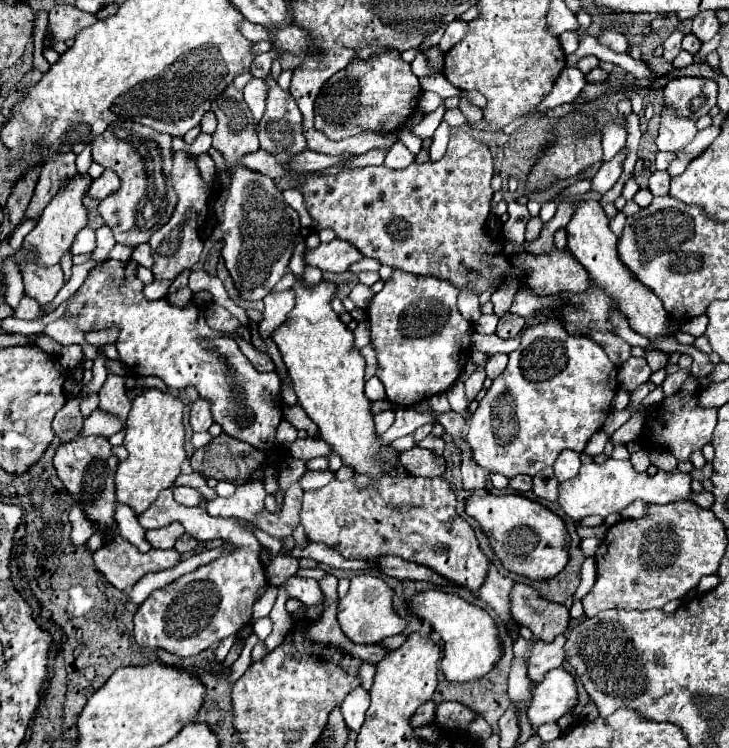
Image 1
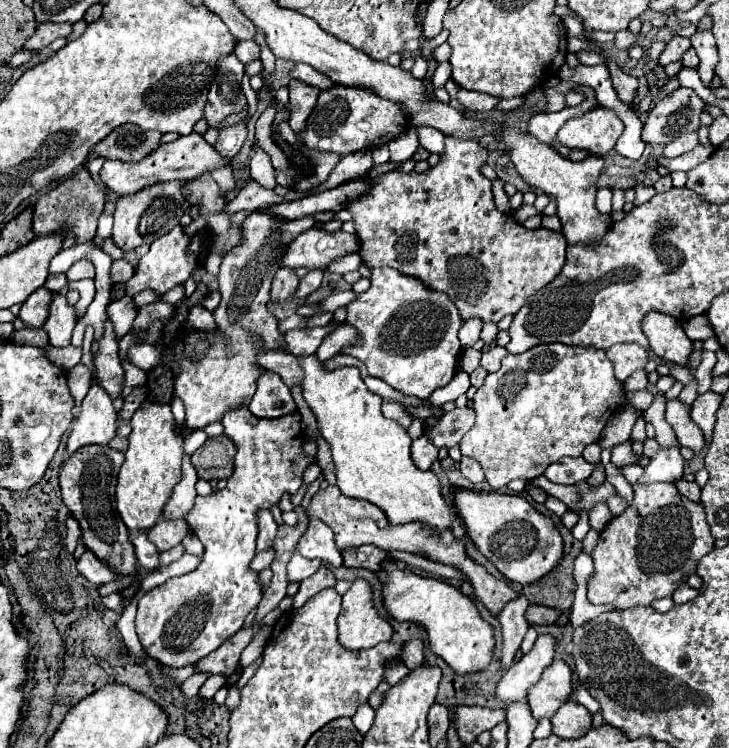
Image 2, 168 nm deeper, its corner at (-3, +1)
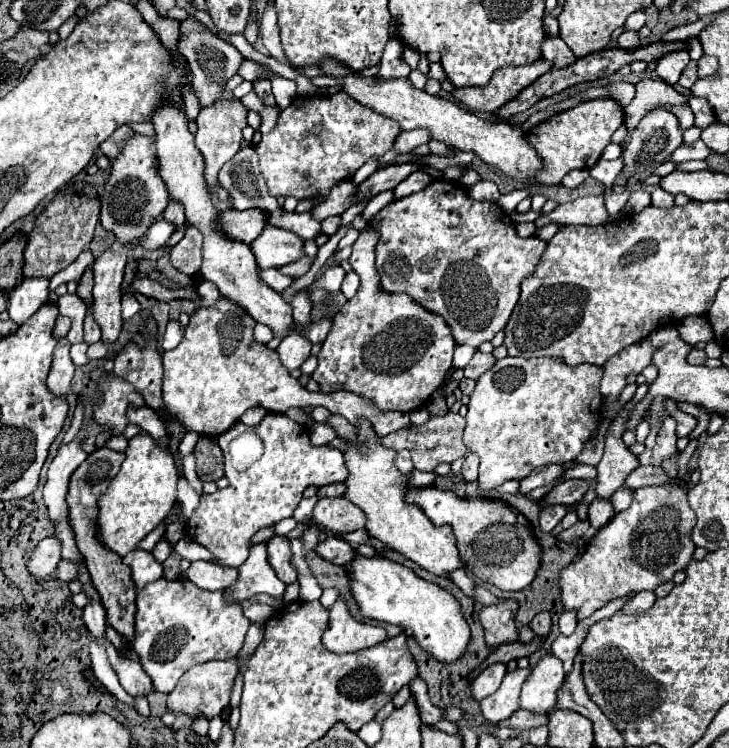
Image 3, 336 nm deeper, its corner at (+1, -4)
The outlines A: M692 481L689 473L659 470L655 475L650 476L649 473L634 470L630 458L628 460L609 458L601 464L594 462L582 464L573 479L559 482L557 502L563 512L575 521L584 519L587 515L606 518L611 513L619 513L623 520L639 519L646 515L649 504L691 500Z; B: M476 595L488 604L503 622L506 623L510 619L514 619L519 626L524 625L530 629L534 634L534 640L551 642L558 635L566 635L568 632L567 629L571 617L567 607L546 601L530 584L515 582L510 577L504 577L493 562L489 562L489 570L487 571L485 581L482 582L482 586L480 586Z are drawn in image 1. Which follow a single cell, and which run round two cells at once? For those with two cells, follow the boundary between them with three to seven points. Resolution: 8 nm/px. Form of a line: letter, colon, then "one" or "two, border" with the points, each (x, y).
A: two, border (648, 504), (641, 499), (633, 500), (619, 514)
B: two, border (515, 582), (508, 593), (512, 618)

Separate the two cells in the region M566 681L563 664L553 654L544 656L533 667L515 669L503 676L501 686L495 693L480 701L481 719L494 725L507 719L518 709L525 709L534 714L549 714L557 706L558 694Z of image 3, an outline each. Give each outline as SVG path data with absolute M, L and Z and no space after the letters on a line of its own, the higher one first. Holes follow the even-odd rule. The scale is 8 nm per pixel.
M553 654L544 656L532 667L520 692L520 709L534 714L549 714L557 706L558 694L566 681L563 664Z
M529 665L525 669L507 672L499 689L480 701L481 719L491 725L510 719L520 709L520 692L531 671L532 666Z

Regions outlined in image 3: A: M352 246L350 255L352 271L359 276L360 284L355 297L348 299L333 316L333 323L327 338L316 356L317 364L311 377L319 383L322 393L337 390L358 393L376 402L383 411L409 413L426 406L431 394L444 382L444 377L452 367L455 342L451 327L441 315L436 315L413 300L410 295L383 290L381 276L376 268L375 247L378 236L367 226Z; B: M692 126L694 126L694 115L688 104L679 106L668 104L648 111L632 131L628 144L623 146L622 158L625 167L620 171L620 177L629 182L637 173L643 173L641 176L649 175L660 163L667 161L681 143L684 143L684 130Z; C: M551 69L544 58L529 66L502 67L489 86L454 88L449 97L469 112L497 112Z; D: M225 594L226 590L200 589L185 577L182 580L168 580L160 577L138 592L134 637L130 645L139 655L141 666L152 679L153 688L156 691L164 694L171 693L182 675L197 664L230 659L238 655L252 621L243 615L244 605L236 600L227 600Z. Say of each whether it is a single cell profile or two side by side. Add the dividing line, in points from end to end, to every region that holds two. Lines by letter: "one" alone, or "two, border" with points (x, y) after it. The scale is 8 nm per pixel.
A: one
B: two, border (663, 108), (669, 110), (676, 117), (683, 130)
C: one
D: one

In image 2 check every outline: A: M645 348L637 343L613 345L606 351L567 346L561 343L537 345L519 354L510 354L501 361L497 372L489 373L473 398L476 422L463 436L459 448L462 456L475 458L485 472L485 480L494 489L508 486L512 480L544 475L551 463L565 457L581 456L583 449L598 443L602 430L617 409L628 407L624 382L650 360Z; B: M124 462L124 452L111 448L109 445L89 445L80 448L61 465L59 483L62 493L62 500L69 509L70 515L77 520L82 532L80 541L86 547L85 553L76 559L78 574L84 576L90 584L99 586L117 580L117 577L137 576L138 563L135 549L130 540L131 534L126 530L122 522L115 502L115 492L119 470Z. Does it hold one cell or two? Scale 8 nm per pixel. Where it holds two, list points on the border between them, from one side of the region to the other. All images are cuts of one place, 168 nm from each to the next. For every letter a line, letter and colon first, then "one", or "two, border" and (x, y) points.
A: two, border (606, 351), (605, 354), (613, 367), (613, 374), (623, 383)
B: two, border (86, 549), (92, 551), (117, 576)

